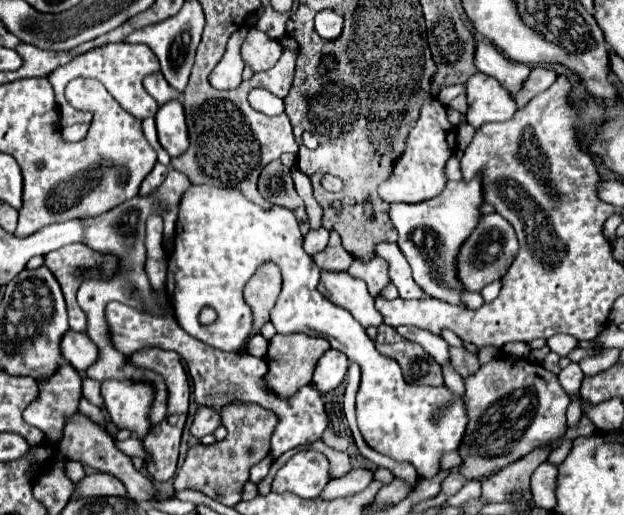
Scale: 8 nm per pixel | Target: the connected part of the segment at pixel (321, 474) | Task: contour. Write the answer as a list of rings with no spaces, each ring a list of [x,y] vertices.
[[[297,452],[273,480],[277,494],[291,492],[301,498],[317,498],[329,482],[329,462],[321,452]]]

